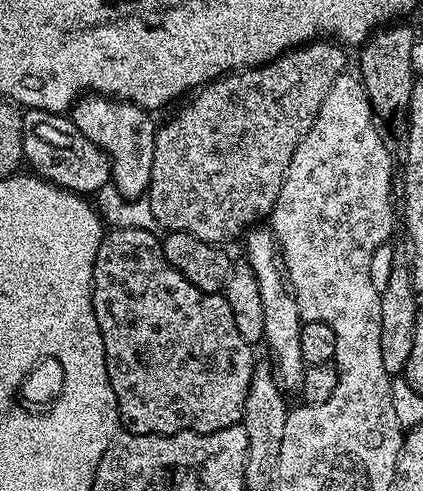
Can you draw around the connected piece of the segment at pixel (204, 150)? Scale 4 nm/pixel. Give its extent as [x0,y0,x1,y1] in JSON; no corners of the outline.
[148,38,347,246]

